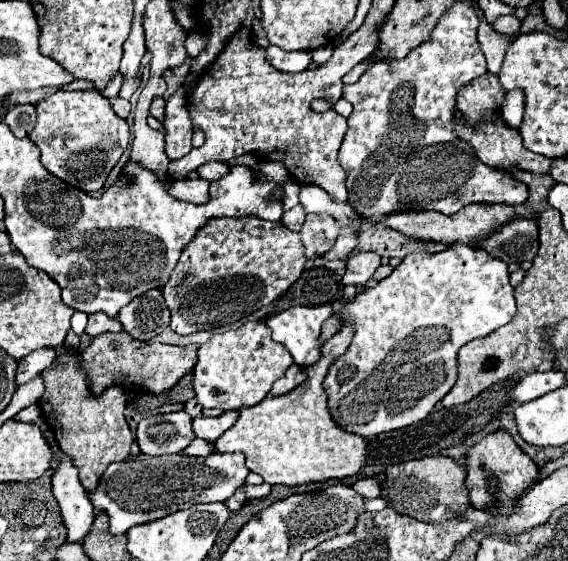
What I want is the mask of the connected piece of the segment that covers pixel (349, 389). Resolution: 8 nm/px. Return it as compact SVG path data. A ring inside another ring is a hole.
M468 244L448 246L440 252L412 252L412 258L404 258L394 268L394 274L374 288L362 290L340 310L342 320L352 324L356 334L350 348L328 368L324 380L332 418L344 430L364 438L374 438L424 420L456 382L458 350L470 340L488 336L508 324L514 314L514 288L508 282L508 266L502 260Z

